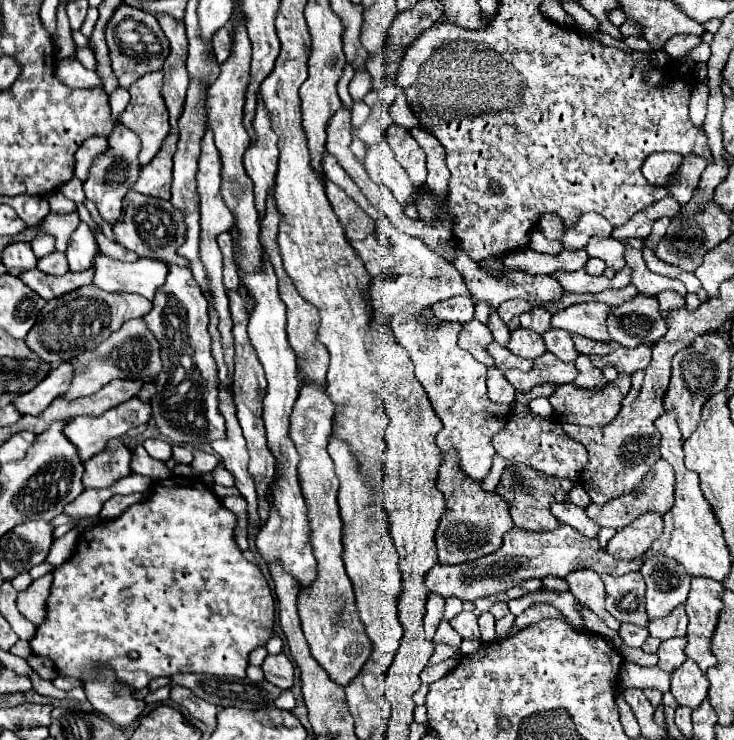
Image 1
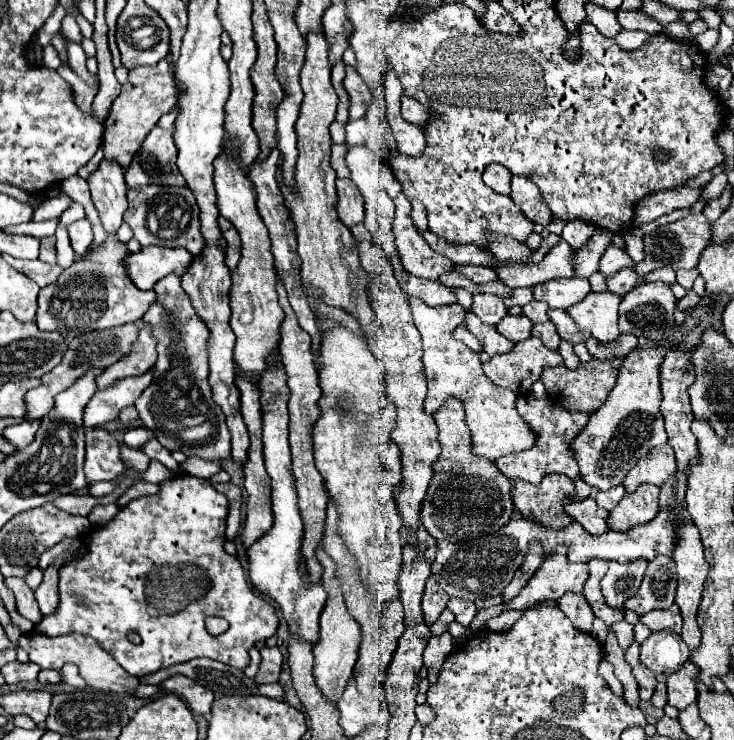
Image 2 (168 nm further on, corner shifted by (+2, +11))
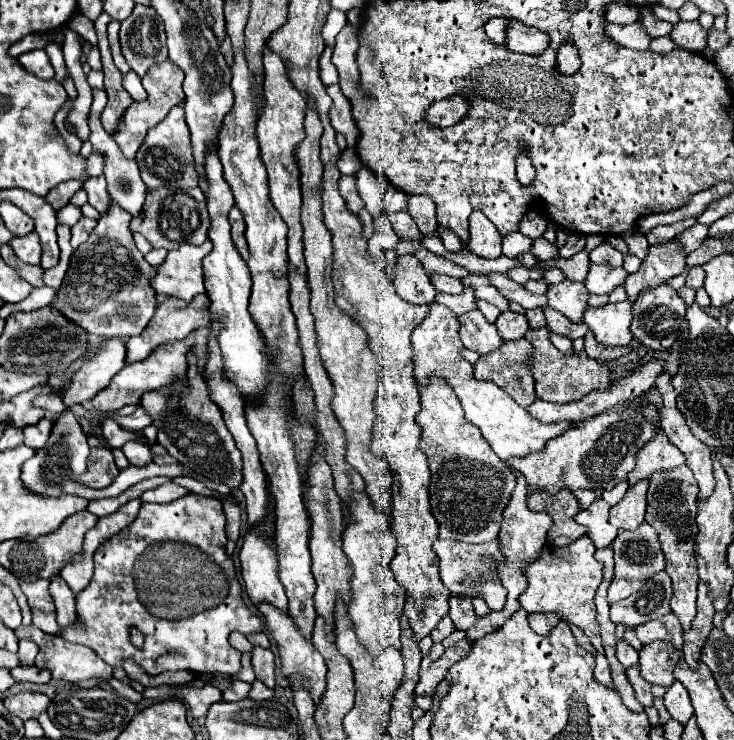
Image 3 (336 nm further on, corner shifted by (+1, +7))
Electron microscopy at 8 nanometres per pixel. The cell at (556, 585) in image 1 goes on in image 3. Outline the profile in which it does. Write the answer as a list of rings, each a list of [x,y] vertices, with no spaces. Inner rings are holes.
[[[581,536],[563,548],[553,546],[553,544],[545,544],[543,550],[539,552],[537,560],[525,568],[527,588],[519,596],[519,602],[527,612],[553,612],[559,616],[559,620],[579,626],[587,634],[591,644],[597,648],[595,678],[601,684],[611,686],[609,662],[605,660],[605,654],[601,652],[601,636],[599,636],[597,612],[595,612],[595,604],[593,604],[593,596],[597,592],[597,586],[603,580],[603,564],[597,562],[593,554],[595,554],[595,546],[593,546],[589,536]]]

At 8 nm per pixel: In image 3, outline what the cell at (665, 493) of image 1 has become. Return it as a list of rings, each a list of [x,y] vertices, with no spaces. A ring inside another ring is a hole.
[[[657,430],[653,434],[653,438],[637,452],[635,460],[637,460],[637,464],[627,476],[629,486],[637,484],[643,478],[649,478],[649,474],[653,474],[653,472],[681,466],[685,462],[685,456],[677,446],[671,444],[671,440],[665,436],[663,430]]]

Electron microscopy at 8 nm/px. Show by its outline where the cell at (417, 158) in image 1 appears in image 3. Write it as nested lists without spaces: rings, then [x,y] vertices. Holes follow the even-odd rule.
[[[507,18],[489,20],[487,26],[485,26],[485,30],[487,30],[487,36],[491,38],[491,42],[505,46],[505,44],[507,44],[507,34],[505,34],[507,26],[509,26],[509,20],[507,20]]]

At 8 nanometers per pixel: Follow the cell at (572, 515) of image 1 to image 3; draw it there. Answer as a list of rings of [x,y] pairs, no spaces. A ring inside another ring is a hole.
[[[597,498],[589,508],[581,510],[577,514],[577,522],[589,528],[587,536],[595,542],[597,548],[609,546],[617,536],[617,528],[613,528],[609,524],[609,510],[607,508],[609,508],[607,502]]]

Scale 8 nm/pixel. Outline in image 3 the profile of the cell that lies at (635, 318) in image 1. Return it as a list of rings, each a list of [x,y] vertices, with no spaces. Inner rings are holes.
[[[663,284],[663,286],[657,286],[657,288],[647,288],[635,300],[635,306],[633,306],[635,318],[633,318],[633,324],[631,324],[631,332],[633,332],[637,342],[645,344],[651,350],[667,350],[667,348],[673,346],[673,342],[681,340],[683,334],[687,332],[685,310],[687,310],[687,304],[669,284]]]

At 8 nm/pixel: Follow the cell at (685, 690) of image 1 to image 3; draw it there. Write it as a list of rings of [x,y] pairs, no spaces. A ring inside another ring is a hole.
[[[673,682],[667,688],[665,708],[671,714],[671,718],[677,720],[679,724],[685,724],[693,716],[693,706],[691,706],[691,700],[689,700],[689,694],[687,694],[685,686],[681,686],[679,682]]]

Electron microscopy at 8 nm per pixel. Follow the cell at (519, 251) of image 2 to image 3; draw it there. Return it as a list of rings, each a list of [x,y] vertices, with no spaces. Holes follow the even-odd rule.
[[[473,212],[469,218],[469,250],[483,256],[483,258],[497,258],[501,256],[501,234],[493,228],[493,222],[485,218],[481,212]]]

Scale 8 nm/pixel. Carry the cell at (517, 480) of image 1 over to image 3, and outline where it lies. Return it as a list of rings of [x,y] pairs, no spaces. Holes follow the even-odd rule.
[[[563,488],[561,492],[549,496],[547,492],[533,492],[527,498],[529,510],[547,512],[553,518],[553,526],[547,532],[547,540],[555,546],[567,546],[573,540],[587,534],[587,528],[575,522],[575,514],[579,512],[577,498],[571,490]]]

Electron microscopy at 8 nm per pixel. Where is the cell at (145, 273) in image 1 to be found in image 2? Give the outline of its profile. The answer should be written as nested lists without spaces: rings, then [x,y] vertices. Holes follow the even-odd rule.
[[[146,246],[136,254],[124,258],[124,268],[132,284],[140,290],[152,290],[152,286],[170,272],[184,274],[192,262],[192,254],[184,248]]]

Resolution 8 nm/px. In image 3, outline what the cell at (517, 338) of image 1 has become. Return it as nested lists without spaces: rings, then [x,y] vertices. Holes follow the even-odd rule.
[[[511,310],[501,312],[499,318],[497,318],[497,322],[495,322],[495,326],[497,326],[499,336],[503,340],[519,340],[529,330],[529,324],[527,324],[525,314],[515,314]]]

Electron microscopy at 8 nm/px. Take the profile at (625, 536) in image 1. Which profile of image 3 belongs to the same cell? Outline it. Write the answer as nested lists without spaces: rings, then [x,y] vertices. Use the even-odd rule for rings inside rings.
[[[639,480],[635,486],[631,486],[623,500],[611,506],[609,522],[619,530],[635,530],[639,524],[645,522],[645,492],[647,492],[647,480]]]

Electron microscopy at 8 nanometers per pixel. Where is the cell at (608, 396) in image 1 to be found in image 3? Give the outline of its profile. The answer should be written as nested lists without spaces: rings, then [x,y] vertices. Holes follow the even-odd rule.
[[[537,328],[537,330],[527,330],[525,338],[533,344],[533,354],[527,362],[533,380],[535,380],[535,392],[541,400],[549,402],[577,402],[581,396],[597,390],[597,388],[607,388],[611,384],[609,380],[609,368],[605,364],[599,364],[597,360],[591,360],[585,352],[581,354],[563,354],[559,352],[551,340],[549,340],[549,330],[547,328]]]

